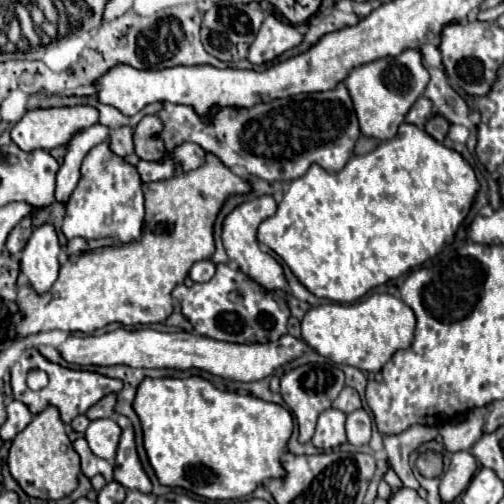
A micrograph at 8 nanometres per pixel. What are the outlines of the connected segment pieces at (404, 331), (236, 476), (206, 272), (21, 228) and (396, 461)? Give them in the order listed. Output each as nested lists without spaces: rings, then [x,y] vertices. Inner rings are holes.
[[[371,293],[355,304],[321,304],[309,308],[301,320],[303,340],[321,356],[355,366],[363,372],[379,372],[393,352],[413,342],[415,316],[399,298],[387,293]]]
[[[201,376],[189,378],[149,378],[143,380],[133,404],[143,426],[143,444],[149,462],[163,486],[185,488],[207,500],[237,500],[249,496],[269,478],[285,478],[281,456],[293,432],[291,414],[279,404],[255,396],[219,390]]]
[[[199,260],[189,270],[189,278],[193,282],[209,282],[213,274],[215,274],[215,264],[211,260]]]
[[[23,218],[23,220],[11,230],[11,234],[9,234],[9,238],[7,238],[5,248],[9,250],[9,254],[19,254],[19,252],[23,252],[25,244],[27,244],[27,240],[29,240],[29,236],[31,236],[31,232],[33,232],[31,218]]]
[[[409,426],[407,430],[399,432],[399,434],[385,434],[383,436],[383,444],[385,444],[385,452],[387,458],[395,470],[395,474],[401,478],[403,486],[407,488],[419,488],[419,482],[415,480],[415,476],[411,474],[409,468],[409,452],[413,452],[413,448],[417,448],[417,444],[423,444],[425,440],[433,440],[437,436],[437,430],[433,426]]]

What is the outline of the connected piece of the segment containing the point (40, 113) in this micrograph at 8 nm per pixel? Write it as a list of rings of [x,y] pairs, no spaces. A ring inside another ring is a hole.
[[[61,106],[61,108],[35,108],[27,110],[27,114],[11,128],[11,140],[21,148],[21,150],[53,150],[57,146],[65,146],[73,132],[87,128],[89,124],[95,124],[99,120],[97,110],[93,106]]]

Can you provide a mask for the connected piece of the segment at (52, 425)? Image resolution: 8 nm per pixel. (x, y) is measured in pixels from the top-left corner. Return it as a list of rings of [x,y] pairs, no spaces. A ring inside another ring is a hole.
[[[49,406],[43,412],[39,412],[27,424],[27,428],[13,438],[7,464],[9,464],[11,476],[19,482],[19,486],[27,496],[41,498],[41,500],[59,500],[69,496],[77,488],[81,462],[77,452],[73,450],[71,440],[67,438],[65,424],[61,422],[57,408]]]

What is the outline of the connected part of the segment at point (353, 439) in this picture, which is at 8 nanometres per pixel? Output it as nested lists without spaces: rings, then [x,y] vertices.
[[[359,408],[351,414],[347,414],[347,438],[353,446],[363,446],[363,444],[369,444],[371,440],[371,416],[367,414],[367,410]]]

